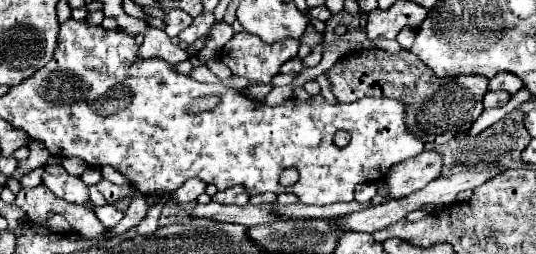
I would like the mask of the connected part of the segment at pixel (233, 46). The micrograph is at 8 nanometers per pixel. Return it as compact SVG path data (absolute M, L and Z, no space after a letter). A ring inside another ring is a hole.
M240 31L224 45L222 61L234 75L248 77L250 81L256 81L256 83L270 83L270 79L274 75L278 75L282 63L286 63L288 59L298 55L298 47L300 47L300 39L282 39L282 41L276 41L270 45L270 43L264 43L262 39L258 39L258 35Z

